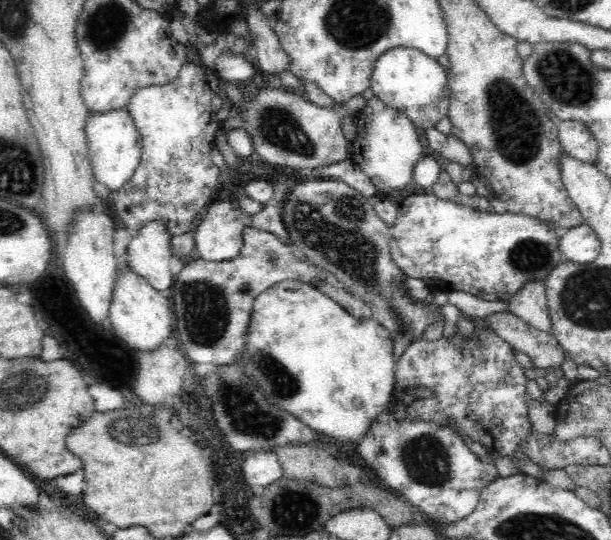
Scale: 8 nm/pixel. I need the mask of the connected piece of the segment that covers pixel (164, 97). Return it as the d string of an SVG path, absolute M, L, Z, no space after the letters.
M186 61L180 68L178 77L171 83L138 89L131 97L127 108L141 135L143 153L128 183L122 189L112 192L110 199L114 201L120 221L132 236L151 221L163 221L171 235L188 233L198 212L210 203L221 170L210 155L215 148L214 139L221 131L215 116L224 103L222 85L222 79L213 69L204 67L200 61L198 64Z

